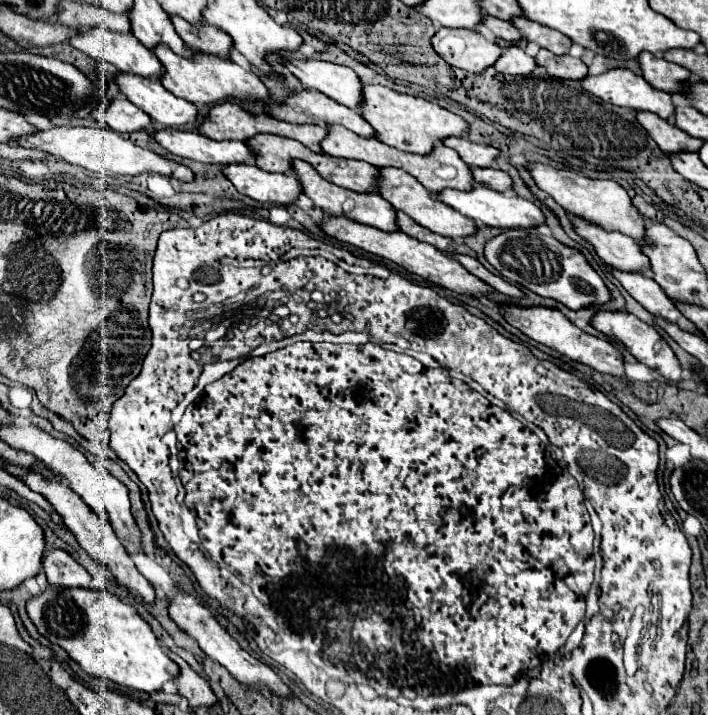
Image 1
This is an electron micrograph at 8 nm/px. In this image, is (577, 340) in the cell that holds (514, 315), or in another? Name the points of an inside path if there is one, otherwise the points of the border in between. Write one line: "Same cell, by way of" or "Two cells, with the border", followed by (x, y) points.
Same cell, by way of (535, 319), (560, 337)

